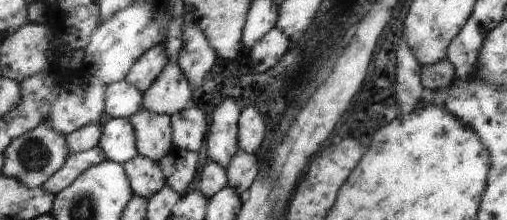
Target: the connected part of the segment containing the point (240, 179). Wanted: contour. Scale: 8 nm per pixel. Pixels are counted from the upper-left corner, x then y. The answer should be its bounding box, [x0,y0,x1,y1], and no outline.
[225,150,260,196]

